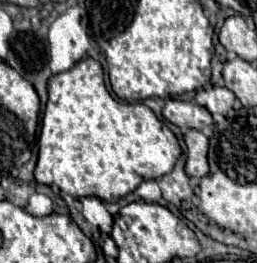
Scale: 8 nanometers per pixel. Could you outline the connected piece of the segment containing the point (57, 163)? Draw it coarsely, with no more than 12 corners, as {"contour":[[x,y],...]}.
{"contour":[[98,60],[48,80],[36,182],[118,202],[182,150]]}

